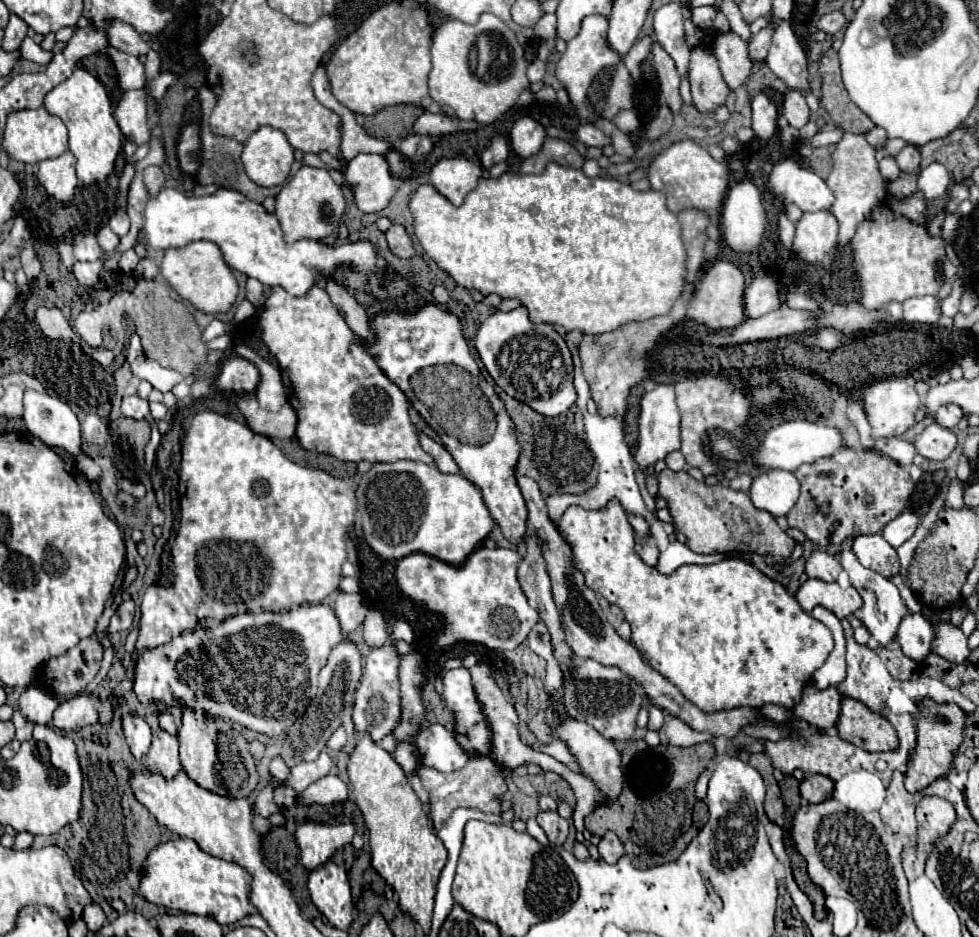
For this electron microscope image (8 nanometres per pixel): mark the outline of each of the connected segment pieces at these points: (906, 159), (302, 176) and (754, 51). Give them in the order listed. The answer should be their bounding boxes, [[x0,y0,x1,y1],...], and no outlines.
[[895,145,921,173],[275,165,345,243],[749,27,771,63]]

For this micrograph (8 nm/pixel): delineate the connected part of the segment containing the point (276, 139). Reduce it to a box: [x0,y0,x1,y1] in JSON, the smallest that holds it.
[241,127,293,187]

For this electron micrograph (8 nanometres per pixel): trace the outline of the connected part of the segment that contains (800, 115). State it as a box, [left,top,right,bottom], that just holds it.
[783,89,809,129]

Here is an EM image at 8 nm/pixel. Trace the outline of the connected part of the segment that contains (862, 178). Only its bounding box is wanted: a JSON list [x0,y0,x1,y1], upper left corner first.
[827,133,885,245]

